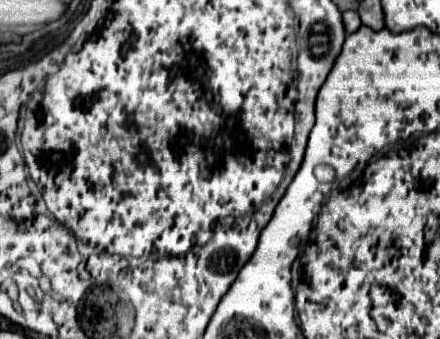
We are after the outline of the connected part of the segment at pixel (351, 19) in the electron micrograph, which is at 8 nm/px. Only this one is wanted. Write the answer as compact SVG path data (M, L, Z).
M345 11L343 13L343 25L345 25L345 33L353 33L353 31L359 29L361 19L359 19L359 15L355 11Z

